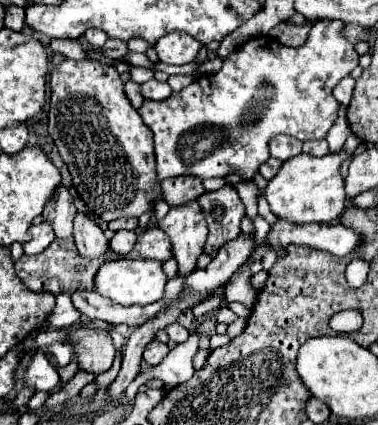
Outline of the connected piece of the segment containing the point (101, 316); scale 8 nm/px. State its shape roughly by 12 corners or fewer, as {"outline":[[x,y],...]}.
{"outline":[[98,292],[70,294],[74,308],[94,320],[136,328],[168,302],[120,308]]}

